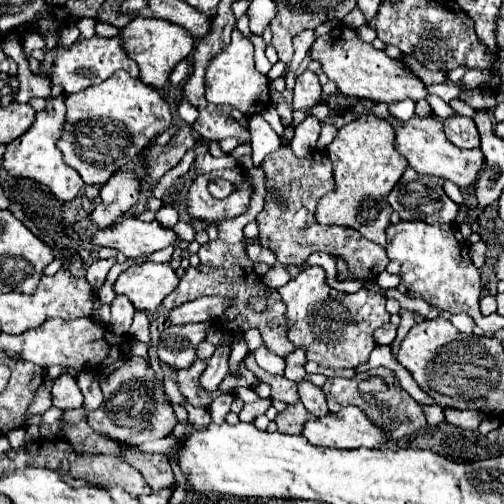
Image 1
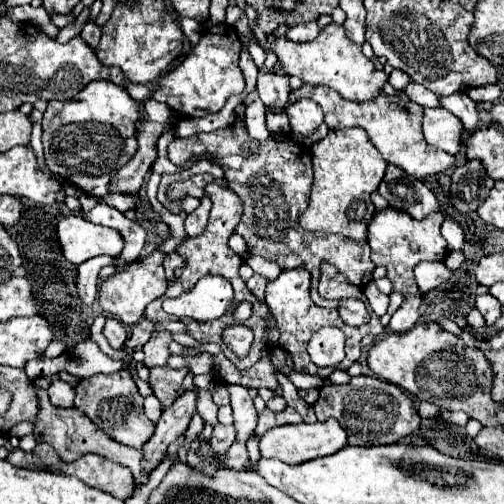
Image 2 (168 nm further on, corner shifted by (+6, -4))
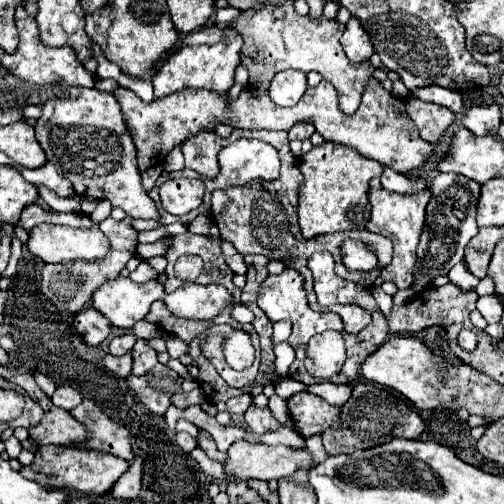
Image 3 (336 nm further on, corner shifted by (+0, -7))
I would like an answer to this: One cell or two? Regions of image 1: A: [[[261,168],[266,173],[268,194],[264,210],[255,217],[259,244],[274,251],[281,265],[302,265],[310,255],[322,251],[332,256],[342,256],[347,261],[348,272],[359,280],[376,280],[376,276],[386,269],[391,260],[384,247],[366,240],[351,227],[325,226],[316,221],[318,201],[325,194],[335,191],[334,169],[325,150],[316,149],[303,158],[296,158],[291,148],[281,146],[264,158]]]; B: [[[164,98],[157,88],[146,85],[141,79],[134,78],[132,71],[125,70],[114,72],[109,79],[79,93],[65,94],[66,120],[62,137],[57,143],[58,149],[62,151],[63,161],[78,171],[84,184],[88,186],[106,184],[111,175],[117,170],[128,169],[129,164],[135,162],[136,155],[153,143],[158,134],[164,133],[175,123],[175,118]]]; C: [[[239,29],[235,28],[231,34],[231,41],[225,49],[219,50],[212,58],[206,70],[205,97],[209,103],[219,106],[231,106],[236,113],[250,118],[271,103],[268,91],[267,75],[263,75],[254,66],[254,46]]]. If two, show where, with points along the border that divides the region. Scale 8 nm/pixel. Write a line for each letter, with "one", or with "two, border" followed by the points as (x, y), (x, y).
A: one
B: one
C: one

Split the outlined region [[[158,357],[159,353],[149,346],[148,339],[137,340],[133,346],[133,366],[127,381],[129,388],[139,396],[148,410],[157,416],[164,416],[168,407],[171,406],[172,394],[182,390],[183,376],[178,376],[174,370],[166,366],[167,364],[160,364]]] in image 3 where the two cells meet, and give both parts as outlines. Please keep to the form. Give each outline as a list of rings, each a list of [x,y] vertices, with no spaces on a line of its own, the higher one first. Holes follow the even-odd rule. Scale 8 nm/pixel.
[[[139,339],[133,346],[133,366],[131,373],[135,376],[143,376],[159,364],[159,353],[151,348],[148,339]]]
[[[159,363],[143,376],[131,373],[127,377],[129,388],[157,416],[164,416],[171,406],[172,394],[182,390],[183,376],[178,376],[166,365]]]

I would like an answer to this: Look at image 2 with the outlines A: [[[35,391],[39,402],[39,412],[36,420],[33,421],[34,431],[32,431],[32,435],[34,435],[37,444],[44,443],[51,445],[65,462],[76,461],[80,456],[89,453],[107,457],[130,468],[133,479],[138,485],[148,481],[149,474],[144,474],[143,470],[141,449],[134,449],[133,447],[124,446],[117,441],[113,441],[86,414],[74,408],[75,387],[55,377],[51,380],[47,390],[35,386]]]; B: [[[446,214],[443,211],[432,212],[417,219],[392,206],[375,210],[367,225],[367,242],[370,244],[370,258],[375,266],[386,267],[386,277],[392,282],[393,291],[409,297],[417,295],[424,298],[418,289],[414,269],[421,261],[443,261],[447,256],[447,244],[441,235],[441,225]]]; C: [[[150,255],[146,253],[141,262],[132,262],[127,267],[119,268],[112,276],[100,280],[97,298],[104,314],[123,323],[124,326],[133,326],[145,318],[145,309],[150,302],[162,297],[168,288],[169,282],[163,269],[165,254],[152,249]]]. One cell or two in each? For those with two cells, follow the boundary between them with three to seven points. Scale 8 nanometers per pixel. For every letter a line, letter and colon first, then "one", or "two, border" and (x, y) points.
A: two, border (47, 390), (48, 399), (53, 404), (64, 407), (72, 406)
B: one
C: one

